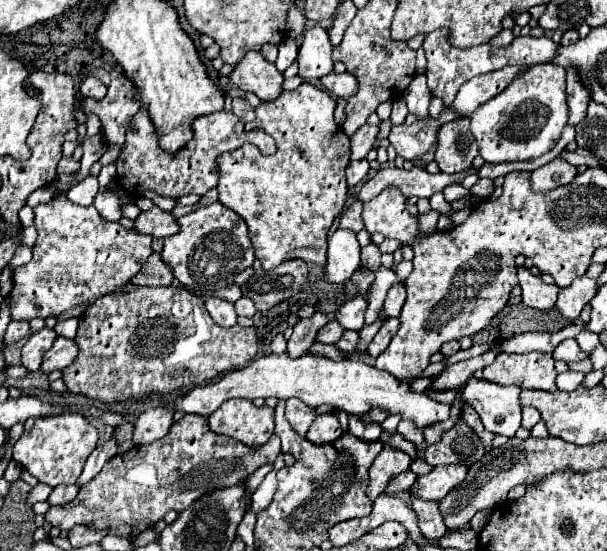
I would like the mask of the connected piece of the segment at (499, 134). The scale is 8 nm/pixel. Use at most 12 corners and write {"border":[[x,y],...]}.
{"border":[[529,68],[469,118],[485,162],[549,152],[565,68]]}

